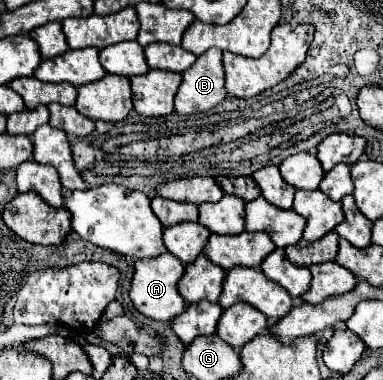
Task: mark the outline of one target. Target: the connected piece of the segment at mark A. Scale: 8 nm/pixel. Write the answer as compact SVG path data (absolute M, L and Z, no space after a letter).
M165 252L157 258L137 260L133 282L131 282L131 292L129 292L135 308L143 316L153 318L153 320L173 320L173 318L177 318L185 310L185 300L177 292L177 282L183 276L183 272L185 272L183 262L169 252Z

